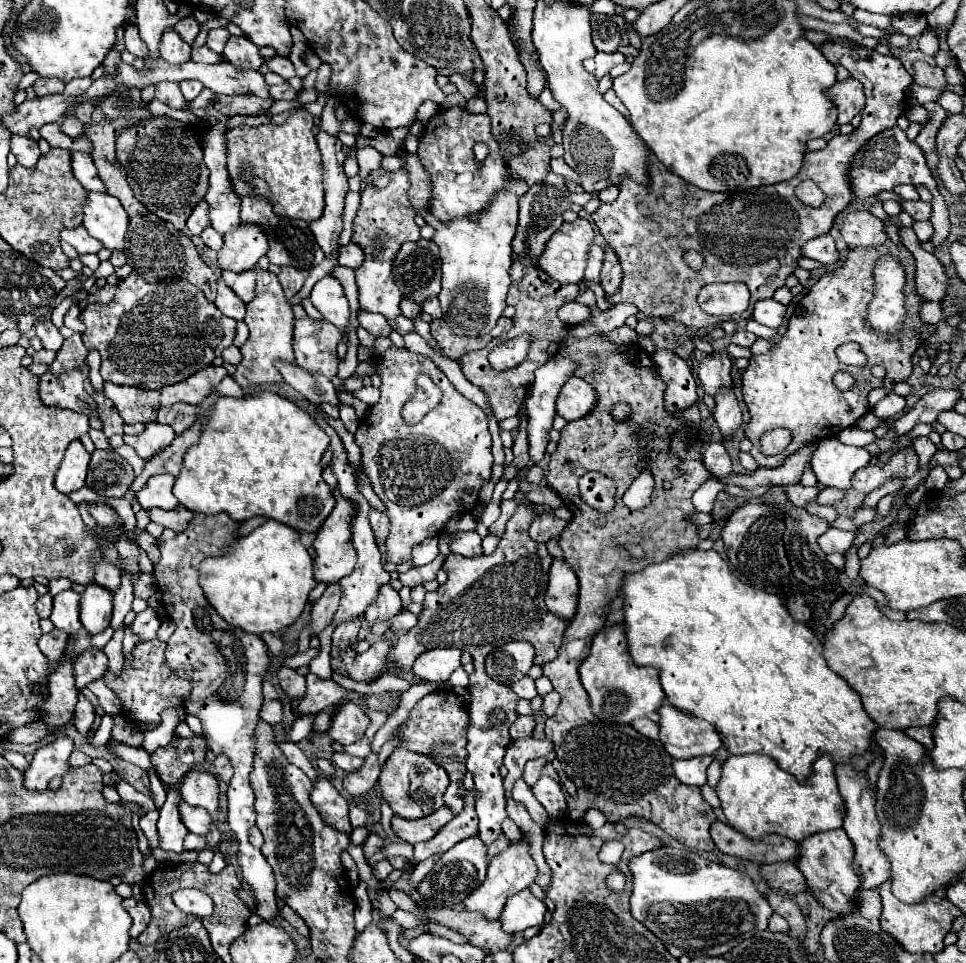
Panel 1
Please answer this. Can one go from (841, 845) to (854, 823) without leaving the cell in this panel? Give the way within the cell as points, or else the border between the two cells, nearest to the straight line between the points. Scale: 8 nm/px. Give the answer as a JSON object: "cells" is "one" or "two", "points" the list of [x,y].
{"cells":"two","points":[[843,827],[843,830],[846,832],[846,835],[851,839],[851,842],[855,847],[854,861],[861,871],[862,889]]}

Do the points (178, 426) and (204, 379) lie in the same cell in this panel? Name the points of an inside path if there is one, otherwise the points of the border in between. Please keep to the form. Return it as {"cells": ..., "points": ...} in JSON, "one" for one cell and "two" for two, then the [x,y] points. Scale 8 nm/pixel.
{"cells":"two","points":[[160,407],[171,407],[175,404],[178,404],[179,402],[199,406]]}

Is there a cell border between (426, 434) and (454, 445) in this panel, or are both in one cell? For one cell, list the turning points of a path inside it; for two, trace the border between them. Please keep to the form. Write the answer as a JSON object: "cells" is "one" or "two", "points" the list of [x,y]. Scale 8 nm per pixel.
{"cells":"one","points":[[442,437]]}

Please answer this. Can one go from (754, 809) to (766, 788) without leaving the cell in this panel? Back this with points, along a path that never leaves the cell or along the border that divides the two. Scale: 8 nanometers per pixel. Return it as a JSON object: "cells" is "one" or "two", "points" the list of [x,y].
{"cells":"one","points":[[758,800]]}

